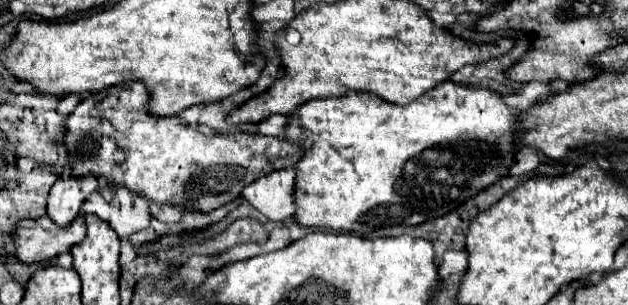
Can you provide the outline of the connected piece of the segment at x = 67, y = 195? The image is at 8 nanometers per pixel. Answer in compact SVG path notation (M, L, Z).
M65 174L57 178L49 192L49 210L47 216L55 220L61 226L67 226L73 222L73 218L79 214L81 204L87 200L89 192L97 188L95 176L71 176Z

